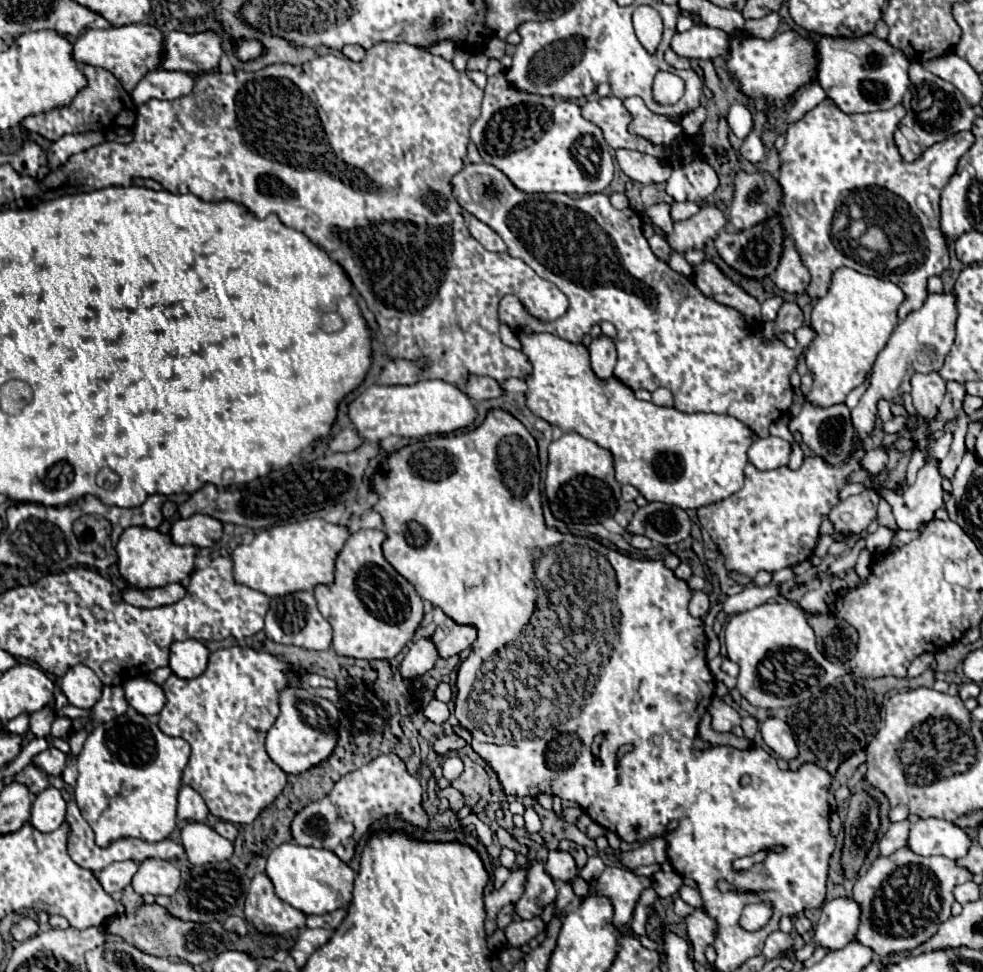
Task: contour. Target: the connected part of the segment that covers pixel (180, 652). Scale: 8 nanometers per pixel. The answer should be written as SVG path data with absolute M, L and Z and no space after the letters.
M200 640L174 642L170 648L170 668L180 678L196 678L206 670L208 654Z

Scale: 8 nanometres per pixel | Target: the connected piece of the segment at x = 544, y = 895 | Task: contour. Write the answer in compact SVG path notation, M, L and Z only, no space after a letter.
M534 860L524 884L524 894L514 906L514 912L520 918L534 918L542 914L542 908L556 900L556 886L548 872L544 870L544 864Z

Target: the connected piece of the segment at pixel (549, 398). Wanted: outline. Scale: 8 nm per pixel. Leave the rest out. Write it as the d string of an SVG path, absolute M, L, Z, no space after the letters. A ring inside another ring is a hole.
M518 330L516 338L522 344L522 352L532 364L532 372L526 376L526 406L534 416L558 426L562 432L576 432L598 446L610 450L614 458L616 480L620 484L632 484L648 502L666 502L678 508L700 508L728 498L738 492L744 484L744 466L748 464L748 448L756 440L756 434L732 416L694 412L686 414L676 408L656 406L654 402L644 402L634 396L634 392L616 380L600 380L590 366L590 352L582 342L568 342L548 332L524 332Z

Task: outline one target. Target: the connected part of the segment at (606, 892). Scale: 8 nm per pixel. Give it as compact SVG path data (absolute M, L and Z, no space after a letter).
M608 866L602 876L596 880L596 894L612 902L614 918L612 924L618 932L632 920L634 906L640 894L652 886L652 880L646 876L634 876L628 868Z

